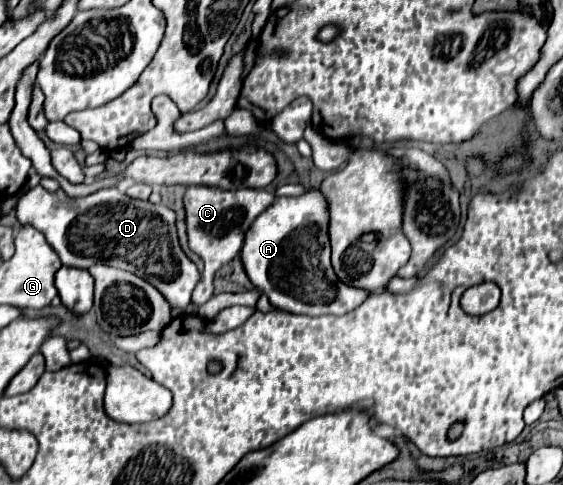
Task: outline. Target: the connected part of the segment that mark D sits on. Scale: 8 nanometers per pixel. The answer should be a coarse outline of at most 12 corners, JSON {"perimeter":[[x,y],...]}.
{"perimeter":[[38,185],[16,219],[62,265],[100,263],[186,309],[200,281],[174,211]]}

